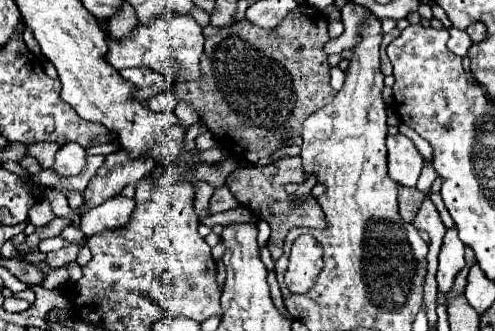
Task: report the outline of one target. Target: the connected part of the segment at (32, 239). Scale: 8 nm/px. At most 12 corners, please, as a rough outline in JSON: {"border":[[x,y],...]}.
{"border":[[53,217],[47,225],[37,227],[19,245],[27,255],[29,247],[45,237],[57,237],[73,225],[67,217]]}

